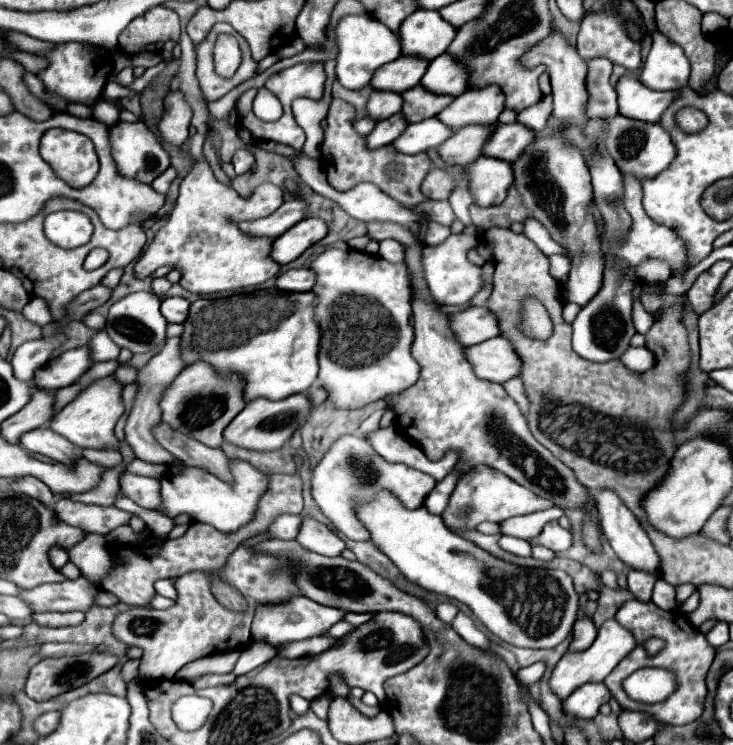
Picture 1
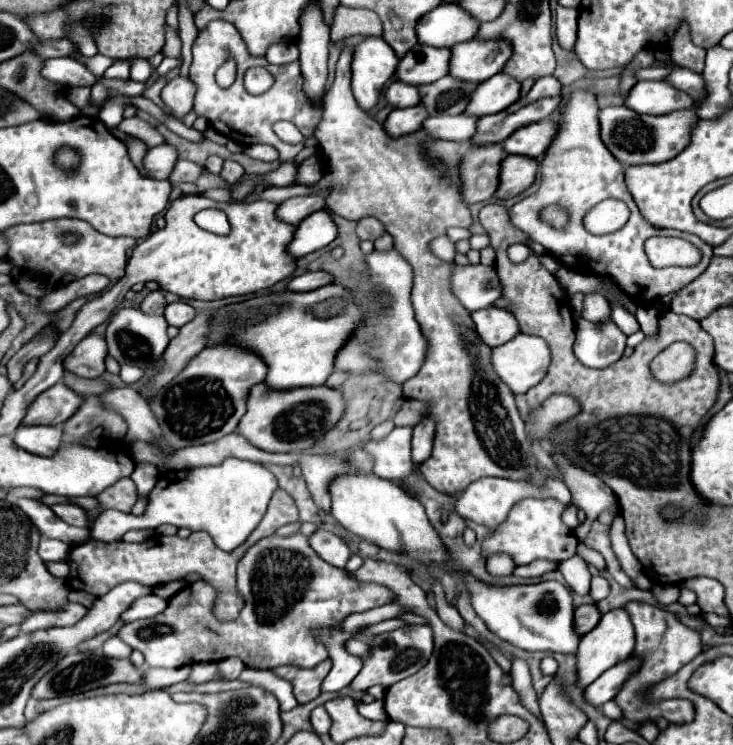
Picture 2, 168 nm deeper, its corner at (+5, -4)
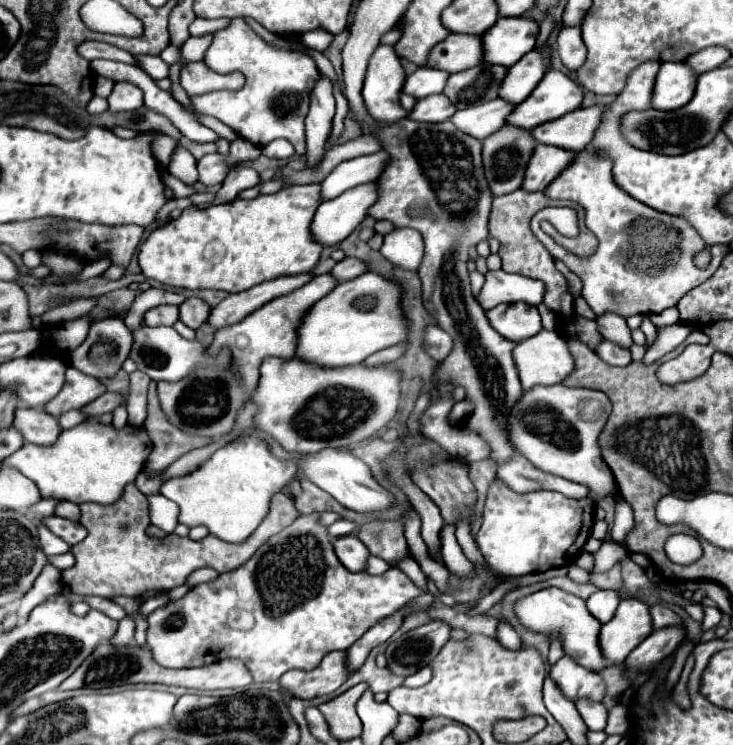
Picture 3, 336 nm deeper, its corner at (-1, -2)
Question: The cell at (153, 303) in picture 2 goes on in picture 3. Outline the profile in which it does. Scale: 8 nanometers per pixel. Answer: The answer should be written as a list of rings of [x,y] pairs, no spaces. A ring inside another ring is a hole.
[[[170,304],[150,308],[144,314],[144,324],[148,326],[172,326],[176,320],[178,320],[178,308]]]

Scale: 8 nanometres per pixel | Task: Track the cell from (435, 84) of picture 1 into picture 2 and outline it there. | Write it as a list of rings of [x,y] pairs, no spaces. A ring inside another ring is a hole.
[[[474,38],[452,48],[450,76],[456,76],[460,80],[484,82],[498,74],[510,56],[512,44],[508,44],[508,40]]]

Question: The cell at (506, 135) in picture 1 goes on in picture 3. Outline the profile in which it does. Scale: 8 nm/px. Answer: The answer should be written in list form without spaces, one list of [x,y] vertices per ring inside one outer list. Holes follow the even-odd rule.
[[[602,106],[578,108],[574,112],[564,114],[558,120],[550,120],[536,126],[530,134],[540,144],[558,146],[570,152],[580,152],[594,138],[594,130],[600,124],[602,110],[604,110]]]

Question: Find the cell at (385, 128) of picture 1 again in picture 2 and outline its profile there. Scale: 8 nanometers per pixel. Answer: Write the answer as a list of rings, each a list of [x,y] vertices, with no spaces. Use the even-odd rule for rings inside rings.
[[[416,104],[410,108],[392,110],[390,116],[386,118],[384,126],[386,126],[386,132],[390,132],[390,136],[404,136],[408,132],[416,132],[416,128],[422,128],[422,122],[426,118],[428,118],[426,106]]]

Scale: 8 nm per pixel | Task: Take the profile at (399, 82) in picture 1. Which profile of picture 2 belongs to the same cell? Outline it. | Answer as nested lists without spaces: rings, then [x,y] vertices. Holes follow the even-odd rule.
[[[416,44],[416,48],[412,48],[412,52],[398,62],[396,76],[406,84],[432,84],[448,74],[450,54],[450,48]]]

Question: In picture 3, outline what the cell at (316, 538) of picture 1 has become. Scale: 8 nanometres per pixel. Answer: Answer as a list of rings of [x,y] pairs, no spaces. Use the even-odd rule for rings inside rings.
[[[340,536],[340,538],[334,538],[332,540],[332,546],[334,546],[334,552],[338,556],[338,560],[350,570],[350,572],[362,572],[364,570],[364,564],[370,556],[368,548],[354,536]]]

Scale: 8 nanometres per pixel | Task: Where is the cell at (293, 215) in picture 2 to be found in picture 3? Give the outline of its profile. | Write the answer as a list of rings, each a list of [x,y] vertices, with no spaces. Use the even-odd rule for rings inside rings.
[[[384,150],[342,162],[320,184],[322,186],[322,202],[324,200],[334,200],[342,192],[346,192],[354,186],[374,182],[382,174],[382,170],[386,168],[386,162],[388,162],[388,154]]]

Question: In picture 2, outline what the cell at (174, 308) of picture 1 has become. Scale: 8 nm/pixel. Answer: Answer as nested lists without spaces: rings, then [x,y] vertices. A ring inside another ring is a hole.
[[[174,302],[174,304],[168,304],[164,310],[166,322],[170,326],[178,326],[178,328],[188,324],[194,316],[196,316],[196,310],[188,302]]]

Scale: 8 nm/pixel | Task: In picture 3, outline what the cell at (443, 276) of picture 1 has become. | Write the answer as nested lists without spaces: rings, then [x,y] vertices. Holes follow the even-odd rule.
[[[504,270],[486,272],[486,282],[478,294],[478,304],[484,310],[490,310],[498,304],[512,302],[528,302],[532,306],[542,302],[544,284],[540,280],[532,280],[520,274],[508,274]],[[536,298],[536,300],[526,300]]]

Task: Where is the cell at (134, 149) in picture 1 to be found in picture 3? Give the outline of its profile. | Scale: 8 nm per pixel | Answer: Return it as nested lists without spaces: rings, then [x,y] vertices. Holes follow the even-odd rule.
[[[178,146],[178,148],[172,152],[170,164],[168,164],[168,172],[170,172],[172,176],[176,176],[178,180],[182,180],[184,184],[188,184],[188,186],[198,180],[196,160],[194,160],[194,156],[192,156],[186,148],[182,148],[182,146]]]

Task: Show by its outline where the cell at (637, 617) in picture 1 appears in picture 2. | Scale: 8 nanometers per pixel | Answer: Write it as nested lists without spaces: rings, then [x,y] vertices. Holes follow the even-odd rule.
[[[630,602],[624,606],[632,618],[632,624],[636,628],[636,648],[634,656],[642,660],[640,670],[622,686],[622,692],[614,698],[620,708],[624,710],[624,718],[630,722],[644,722],[644,720],[656,720],[658,716],[664,716],[668,722],[692,722],[694,720],[694,708],[692,702],[684,699],[658,700],[658,702],[648,702],[644,698],[644,691],[650,686],[659,683],[670,674],[670,670],[680,670],[684,664],[688,664],[694,656],[702,652],[702,642],[700,634],[686,624],[680,622],[680,618],[672,612],[666,612],[658,606],[650,606],[644,602]]]

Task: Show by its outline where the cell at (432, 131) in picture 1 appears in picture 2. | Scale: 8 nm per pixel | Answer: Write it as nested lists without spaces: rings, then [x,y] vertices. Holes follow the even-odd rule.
[[[458,114],[458,116],[432,116],[428,118],[422,128],[428,128],[432,136],[440,136],[440,140],[456,140],[468,142],[476,134],[476,116]]]

